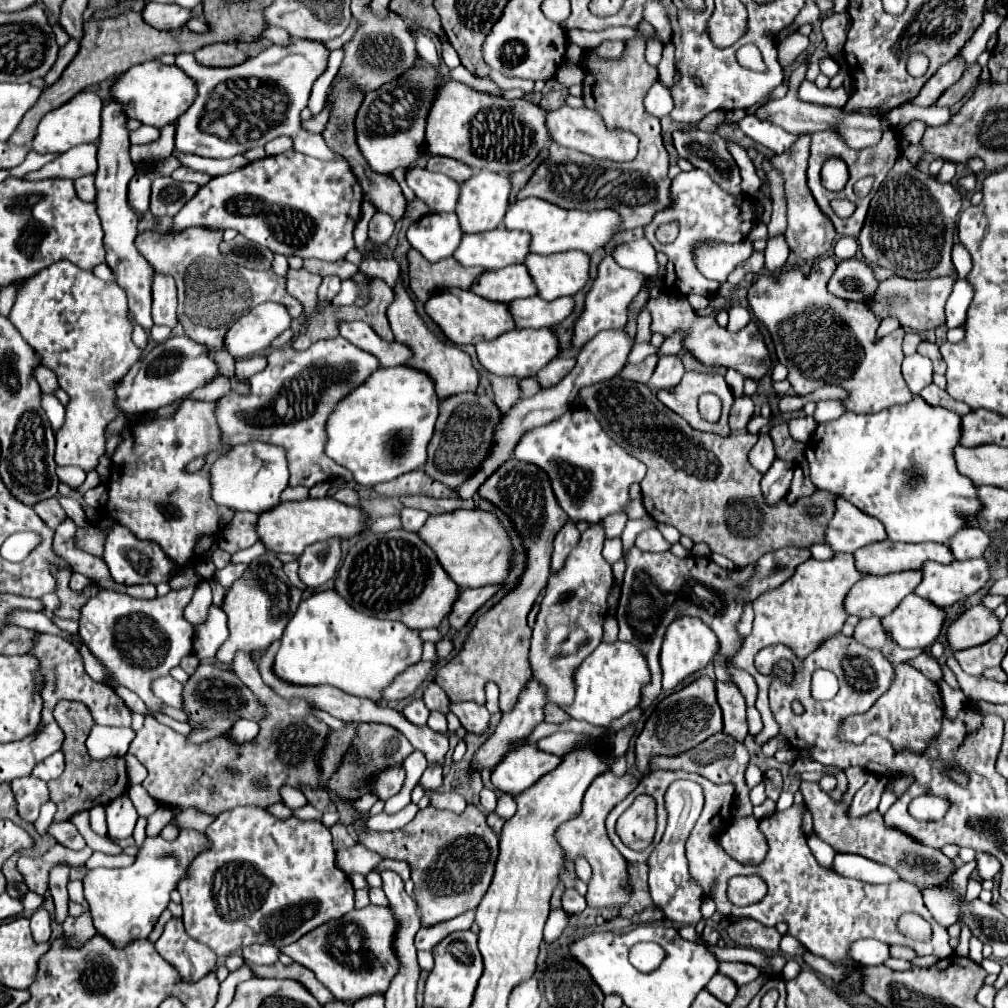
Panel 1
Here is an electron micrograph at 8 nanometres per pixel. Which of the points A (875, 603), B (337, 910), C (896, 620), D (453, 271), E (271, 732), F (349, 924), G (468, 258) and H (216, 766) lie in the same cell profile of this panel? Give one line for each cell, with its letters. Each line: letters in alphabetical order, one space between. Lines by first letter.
A
B
C
D
E H
F
G

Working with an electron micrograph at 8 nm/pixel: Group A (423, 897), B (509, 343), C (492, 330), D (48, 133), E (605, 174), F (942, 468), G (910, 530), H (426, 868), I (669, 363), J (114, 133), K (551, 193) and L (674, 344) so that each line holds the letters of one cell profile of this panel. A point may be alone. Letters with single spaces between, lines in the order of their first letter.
A H
B
C
D
E K
F G
I
J
L

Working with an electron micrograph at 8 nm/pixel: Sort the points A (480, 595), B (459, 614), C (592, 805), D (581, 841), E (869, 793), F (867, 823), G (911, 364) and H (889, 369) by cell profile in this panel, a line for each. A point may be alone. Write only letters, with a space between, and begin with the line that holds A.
A B
C D
E
F
G
H

